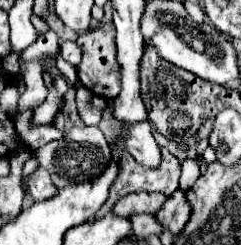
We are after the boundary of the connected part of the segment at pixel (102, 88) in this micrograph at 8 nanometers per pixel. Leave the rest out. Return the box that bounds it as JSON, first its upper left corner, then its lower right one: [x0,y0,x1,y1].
[76,23,120,99]

